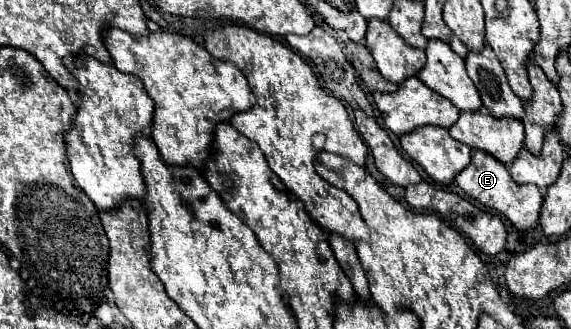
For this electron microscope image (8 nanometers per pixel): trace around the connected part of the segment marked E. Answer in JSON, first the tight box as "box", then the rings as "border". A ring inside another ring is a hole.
{"box":[456,149,542,231],"border":[[[474,149],[472,151],[472,161],[466,169],[462,169],[456,175],[456,185],[470,197],[474,197],[476,201],[480,201],[482,205],[496,209],[498,213],[502,213],[518,231],[528,231],[534,229],[538,225],[538,215],[540,215],[540,207],[542,207],[542,193],[538,187],[520,187],[512,181],[508,169],[494,159],[492,155],[488,155],[486,151]]]}

